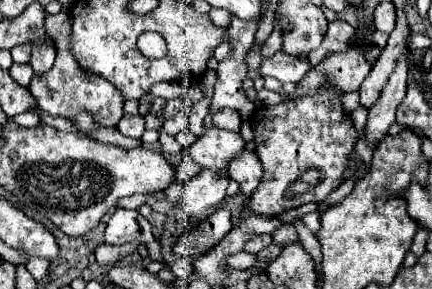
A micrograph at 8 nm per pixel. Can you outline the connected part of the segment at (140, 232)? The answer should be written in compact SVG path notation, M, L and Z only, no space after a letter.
M117 208L106 225L104 239L106 243L140 241L146 245L150 259L162 263L168 269L168 263L162 257L161 246L152 234L150 223L137 210Z

